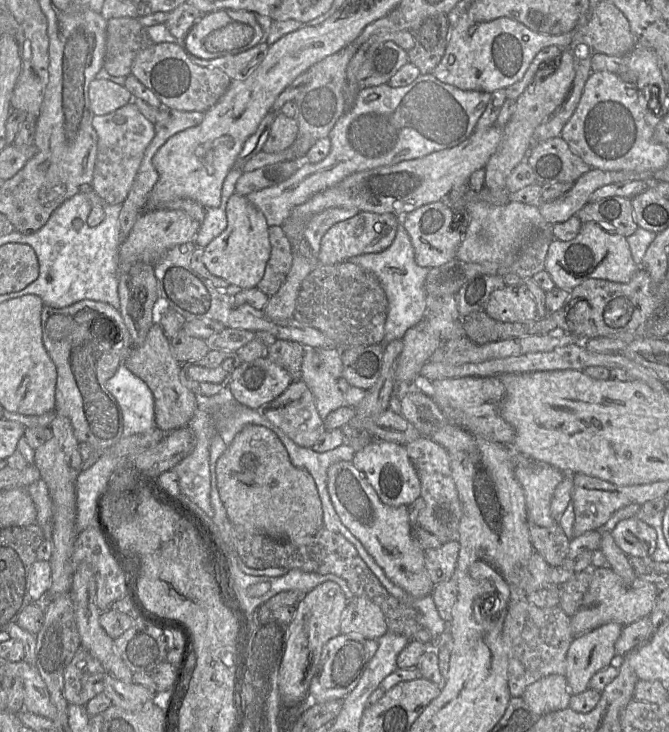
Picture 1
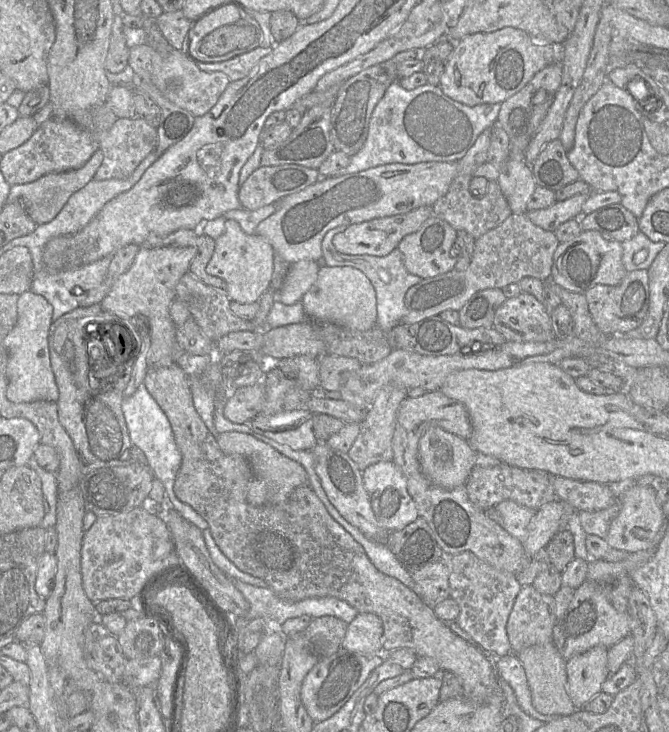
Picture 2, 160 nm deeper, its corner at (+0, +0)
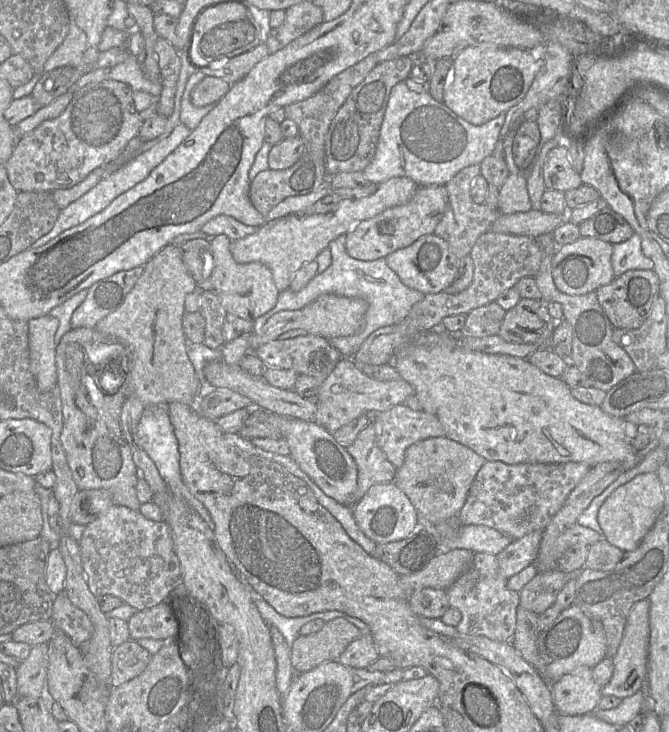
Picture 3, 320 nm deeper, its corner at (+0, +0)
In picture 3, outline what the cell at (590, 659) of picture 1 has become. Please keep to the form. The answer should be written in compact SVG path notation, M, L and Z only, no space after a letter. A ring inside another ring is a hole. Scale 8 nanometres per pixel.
M584 667L565 674L551 682L552 701L555 710L559 714L568 716L593 713L603 697L601 689L602 687L593 678L592 668Z

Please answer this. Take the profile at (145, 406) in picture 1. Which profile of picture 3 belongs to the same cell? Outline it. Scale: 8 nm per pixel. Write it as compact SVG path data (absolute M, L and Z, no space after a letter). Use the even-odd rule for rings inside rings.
M166 405L145 406L141 419L136 429L137 443L145 450L155 463L159 474L165 481L171 494L183 499L205 521L208 527L214 531L214 521L206 507L190 492L183 482L180 471L180 453L178 440L174 433Z

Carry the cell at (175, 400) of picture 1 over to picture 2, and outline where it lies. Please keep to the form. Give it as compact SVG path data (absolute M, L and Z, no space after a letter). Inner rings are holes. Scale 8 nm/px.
M174 363L168 367L149 367L143 381L146 389L166 414L176 444L182 454L174 492L190 505L207 522L210 533L222 552L243 572L263 579L279 598L300 601L306 598L332 596L346 601L359 613L373 613L383 623L383 652L400 648L412 649L419 657L434 659L441 671L455 674L463 688L463 696L478 705L502 708L504 696L499 684L496 656L490 656L475 644L452 632L441 621L431 606L399 580L380 572L370 561L363 547L326 510L309 485L297 487L288 498L278 504L253 506L247 501L247 490L252 479L249 461L242 455L225 454L214 435L197 412L190 388L190 378L185 368Z

